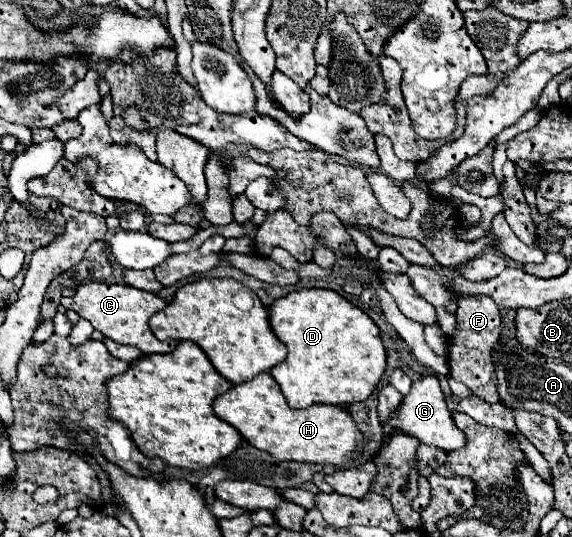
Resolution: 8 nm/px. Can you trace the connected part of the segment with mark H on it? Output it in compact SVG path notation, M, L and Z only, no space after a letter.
M260 373L216 397L214 411L220 419L236 427L250 445L268 451L278 461L344 465L362 455L364 437L360 437L356 421L352 421L352 415L344 407L312 405L308 409L292 409L270 373Z

